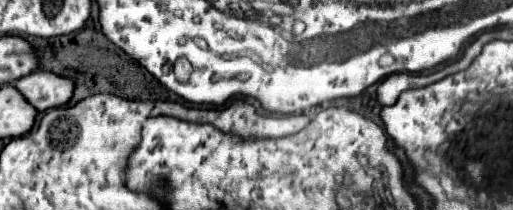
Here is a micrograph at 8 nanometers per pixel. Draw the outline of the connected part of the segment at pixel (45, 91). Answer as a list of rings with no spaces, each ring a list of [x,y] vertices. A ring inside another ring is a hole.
[[[32,72],[16,82],[16,88],[24,98],[38,110],[46,112],[50,108],[64,106],[74,94],[74,82],[52,72]]]

